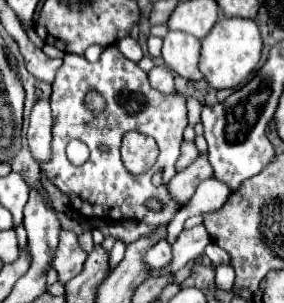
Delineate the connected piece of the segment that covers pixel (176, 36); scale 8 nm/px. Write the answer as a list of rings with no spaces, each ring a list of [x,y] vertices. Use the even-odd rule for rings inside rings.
[[[168,31],[168,35],[164,37],[162,59],[170,71],[190,81],[200,81],[202,73],[198,69],[198,55],[200,41],[196,37],[180,31]]]

